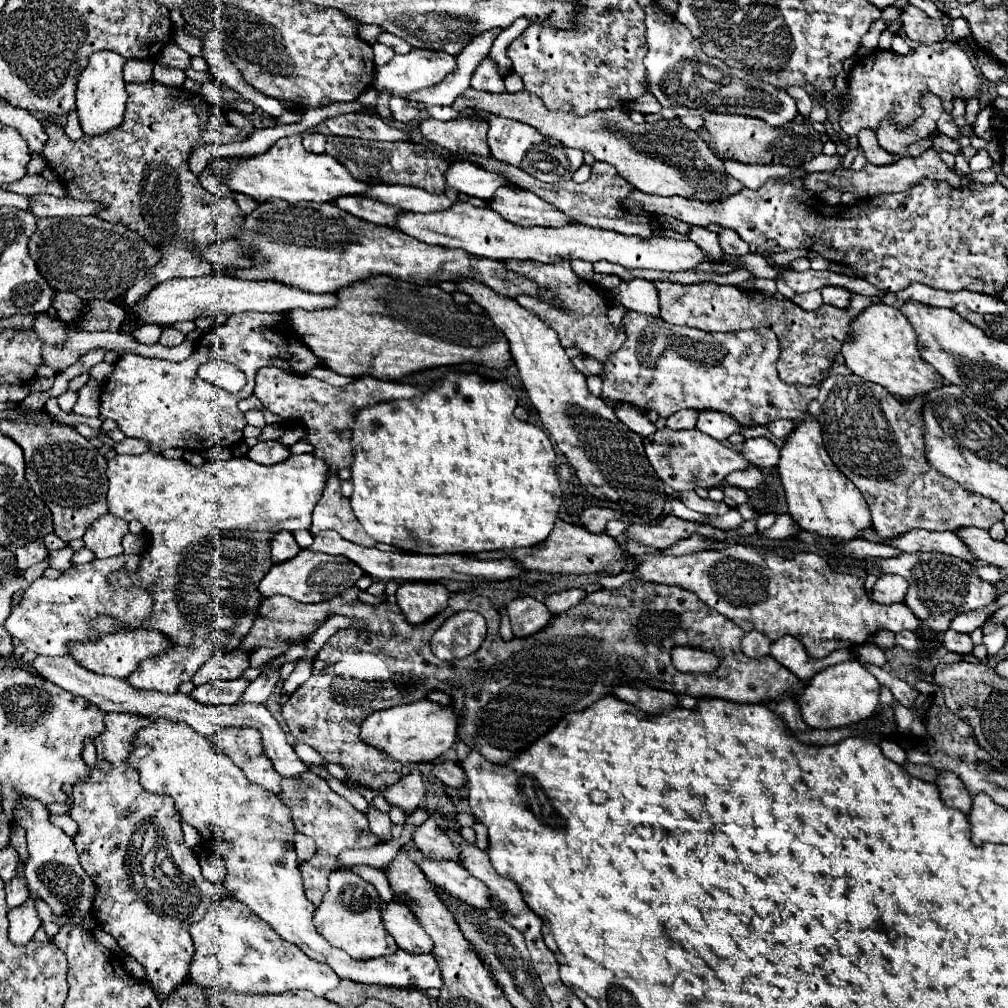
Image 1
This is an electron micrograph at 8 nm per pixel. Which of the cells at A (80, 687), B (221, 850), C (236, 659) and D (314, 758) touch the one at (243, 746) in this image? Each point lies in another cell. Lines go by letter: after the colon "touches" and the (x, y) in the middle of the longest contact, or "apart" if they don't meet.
A: touches (261, 742)
B: touches (241, 769)
C: apart
D: apart

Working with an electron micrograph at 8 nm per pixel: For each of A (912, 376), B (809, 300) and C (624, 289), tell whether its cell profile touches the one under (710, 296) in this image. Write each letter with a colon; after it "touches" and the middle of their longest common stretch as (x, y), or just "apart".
A: touches (852, 321)
B: touches (804, 308)
C: touches (657, 297)

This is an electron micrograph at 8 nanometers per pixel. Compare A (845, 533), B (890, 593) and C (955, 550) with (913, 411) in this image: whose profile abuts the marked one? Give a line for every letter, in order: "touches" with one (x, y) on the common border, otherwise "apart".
A: touches (844, 473)
B: apart
C: touches (922, 529)

